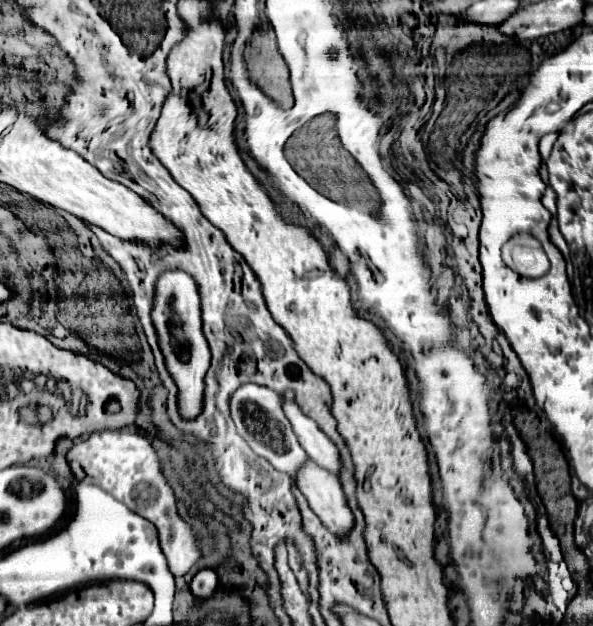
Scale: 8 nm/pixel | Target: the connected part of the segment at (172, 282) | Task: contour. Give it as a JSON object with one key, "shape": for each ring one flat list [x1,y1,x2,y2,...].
{"shape":[[181,270,165,272,155,286,155,308,151,312,153,326,159,336,159,346,165,354,167,368,179,386,179,408,185,418,193,418,201,412,203,400,203,376,209,368,209,346,201,332,201,308,199,294,193,278]]}

